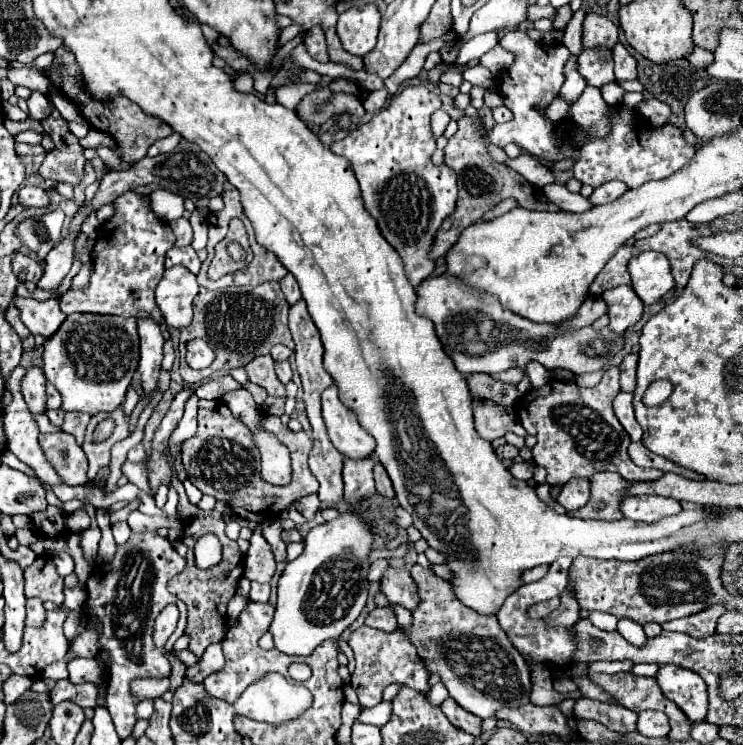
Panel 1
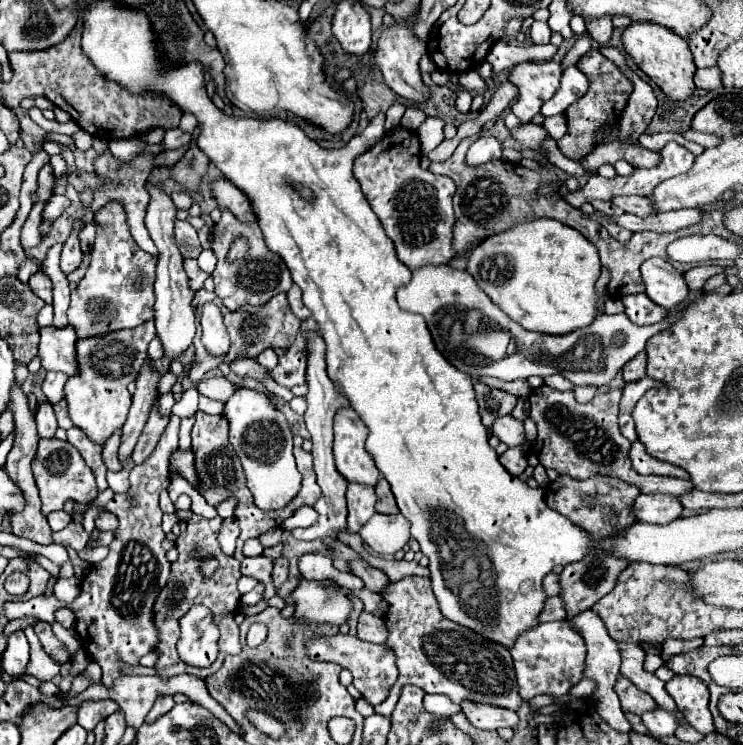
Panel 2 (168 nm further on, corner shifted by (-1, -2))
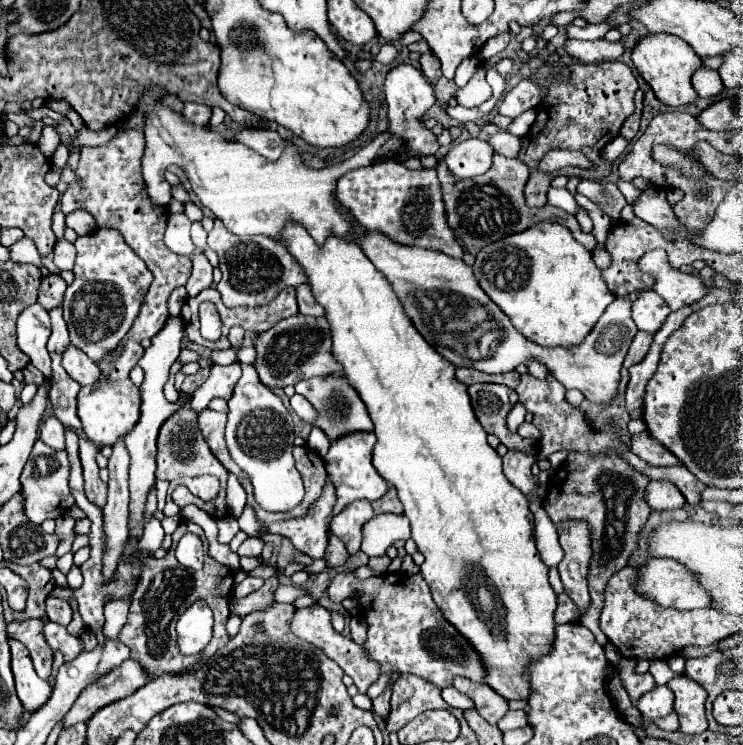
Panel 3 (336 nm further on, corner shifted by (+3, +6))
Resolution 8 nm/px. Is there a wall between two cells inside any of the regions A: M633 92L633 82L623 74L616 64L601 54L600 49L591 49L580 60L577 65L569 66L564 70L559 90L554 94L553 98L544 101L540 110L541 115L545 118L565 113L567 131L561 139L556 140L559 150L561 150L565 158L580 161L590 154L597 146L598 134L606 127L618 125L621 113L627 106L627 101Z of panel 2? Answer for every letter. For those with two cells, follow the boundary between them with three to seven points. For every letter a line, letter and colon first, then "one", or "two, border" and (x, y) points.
A: two, border (575, 66), (584, 74), (588, 81), (587, 89), (581, 97), (563, 112)

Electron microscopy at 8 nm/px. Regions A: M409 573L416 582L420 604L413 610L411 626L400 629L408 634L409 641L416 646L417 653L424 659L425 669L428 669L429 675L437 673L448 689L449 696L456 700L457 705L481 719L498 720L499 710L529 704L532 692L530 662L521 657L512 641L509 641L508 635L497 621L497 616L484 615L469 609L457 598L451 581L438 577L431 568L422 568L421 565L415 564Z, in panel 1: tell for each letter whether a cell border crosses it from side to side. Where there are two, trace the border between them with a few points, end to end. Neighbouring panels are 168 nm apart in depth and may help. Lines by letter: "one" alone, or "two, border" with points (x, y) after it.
A: one

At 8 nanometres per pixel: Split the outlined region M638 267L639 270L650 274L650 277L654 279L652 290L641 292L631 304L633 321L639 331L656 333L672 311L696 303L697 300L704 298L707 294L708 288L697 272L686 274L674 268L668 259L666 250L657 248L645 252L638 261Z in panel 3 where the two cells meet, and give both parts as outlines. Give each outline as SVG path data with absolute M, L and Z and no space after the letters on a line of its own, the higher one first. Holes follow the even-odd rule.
M657 248L645 252L638 261L638 267L653 277L652 290L665 300L671 311L696 303L707 294L708 288L697 272L686 274L674 268L666 250Z
M645 290L631 304L632 317L639 331L656 333L672 312L654 290Z

